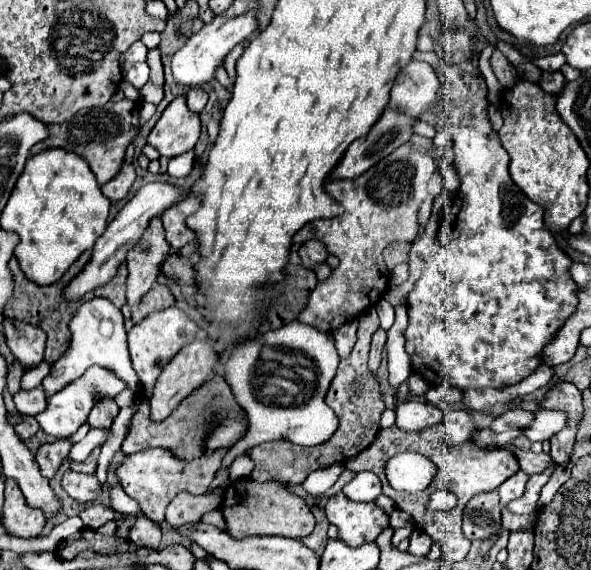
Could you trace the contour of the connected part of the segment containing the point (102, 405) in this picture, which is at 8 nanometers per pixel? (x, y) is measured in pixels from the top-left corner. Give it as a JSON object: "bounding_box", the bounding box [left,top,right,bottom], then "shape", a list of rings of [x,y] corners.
{"bounding_box":[89,399,119,427],"shape":[[[99,399],[89,413],[89,425],[91,427],[109,427],[117,415],[119,407],[113,399]]]}

